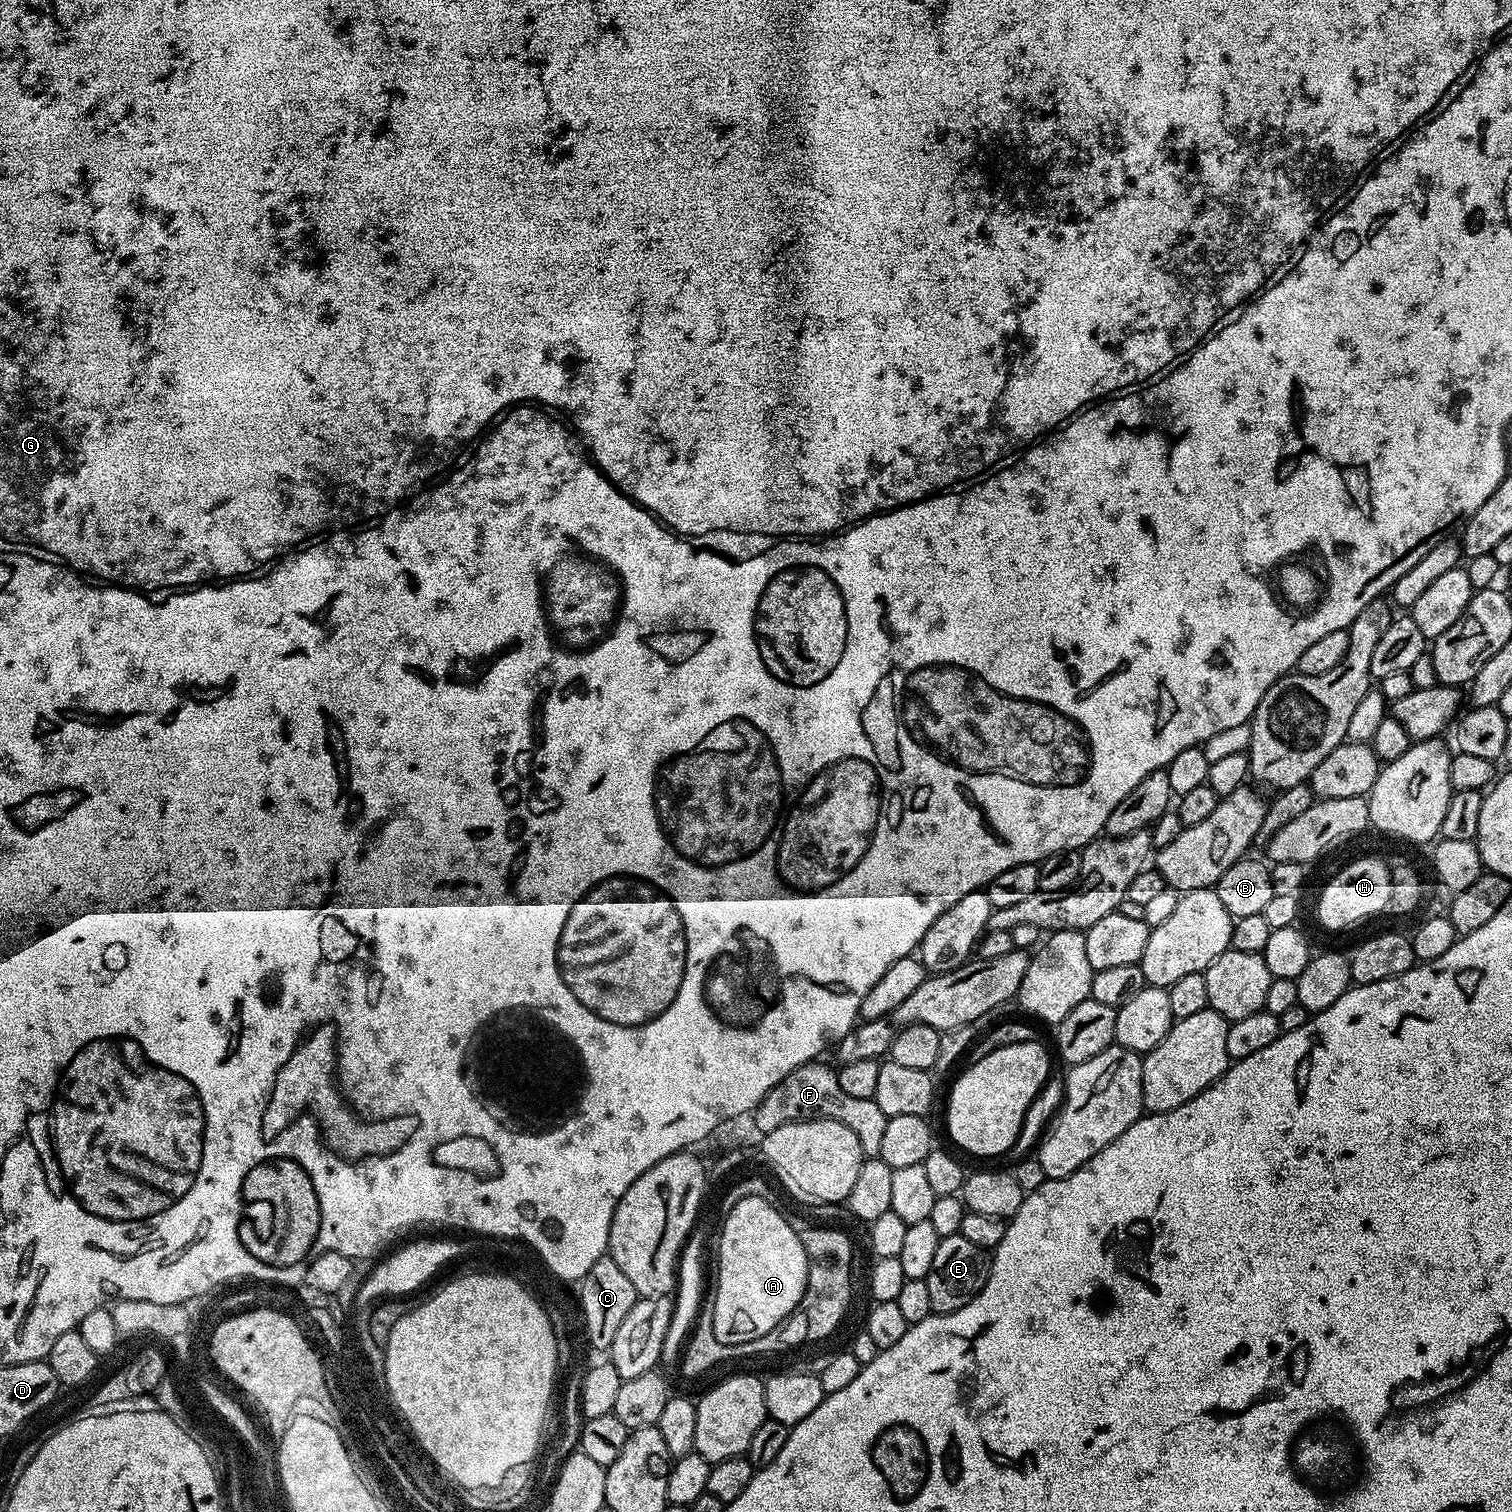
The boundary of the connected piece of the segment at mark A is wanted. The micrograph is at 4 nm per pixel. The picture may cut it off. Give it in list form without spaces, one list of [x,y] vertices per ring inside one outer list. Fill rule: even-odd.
[[[743,1196],[741,1200],[735,1201],[731,1205],[733,1208],[729,1210],[728,1217],[724,1220],[724,1229],[720,1232],[720,1269],[716,1272],[716,1289],[714,1289],[716,1305],[713,1308],[714,1335],[719,1342],[737,1346],[748,1343],[748,1345],[751,1345],[762,1338],[762,1334],[770,1334],[770,1330],[781,1327],[784,1321],[787,1320],[788,1315],[798,1306],[804,1288],[808,1284],[808,1256],[804,1252],[802,1242],[798,1238],[796,1231],[788,1224],[787,1215],[783,1211],[780,1213],[770,1201],[771,1199],[762,1196]]]

